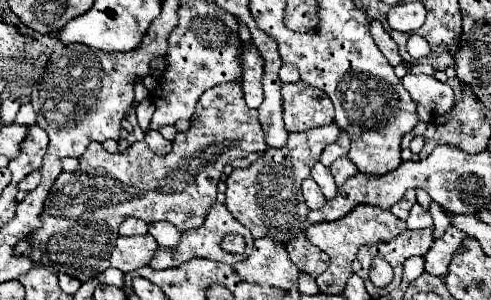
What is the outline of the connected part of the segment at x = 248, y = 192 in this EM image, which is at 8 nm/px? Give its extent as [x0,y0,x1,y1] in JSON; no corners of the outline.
[226,122,340,244]

